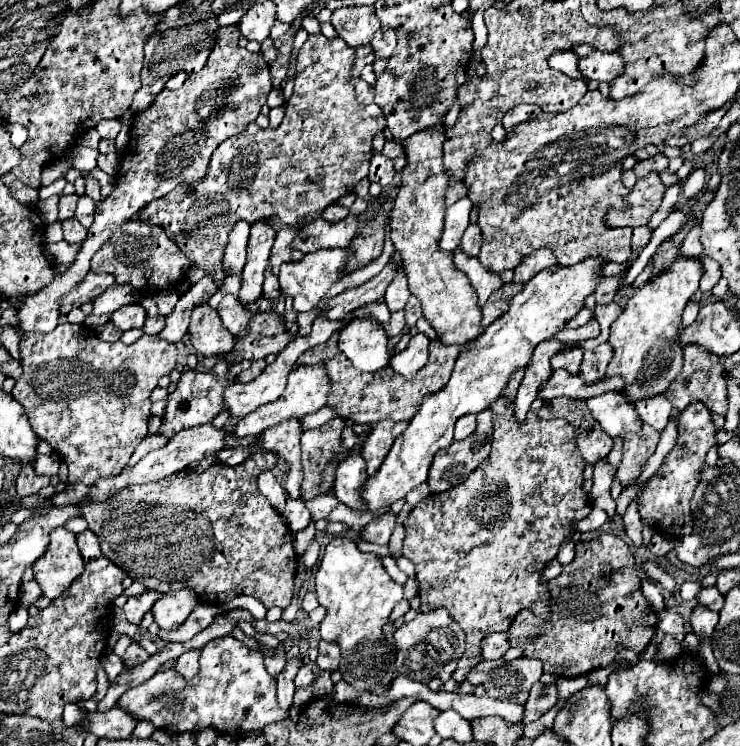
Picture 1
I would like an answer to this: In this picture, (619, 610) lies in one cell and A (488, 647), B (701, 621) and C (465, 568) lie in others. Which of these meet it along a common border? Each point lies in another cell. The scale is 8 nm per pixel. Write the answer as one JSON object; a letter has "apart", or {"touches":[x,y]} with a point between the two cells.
{"A":{"touches":[508,639]},"B":"apart","C":{"touches":[535,614]}}

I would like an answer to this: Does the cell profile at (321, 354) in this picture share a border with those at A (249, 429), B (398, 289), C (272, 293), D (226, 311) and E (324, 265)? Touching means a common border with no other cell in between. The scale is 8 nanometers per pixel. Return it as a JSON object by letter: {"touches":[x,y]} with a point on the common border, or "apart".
{"A":{"touches":[310,364]},"B":"apart","C":"apart","D":"apart","E":"apart"}

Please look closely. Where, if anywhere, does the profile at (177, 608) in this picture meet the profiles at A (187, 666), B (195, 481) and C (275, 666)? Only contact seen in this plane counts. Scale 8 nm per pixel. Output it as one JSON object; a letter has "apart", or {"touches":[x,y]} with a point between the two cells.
{"A":"apart","B":{"touches":[184,587]},"C":"apart"}

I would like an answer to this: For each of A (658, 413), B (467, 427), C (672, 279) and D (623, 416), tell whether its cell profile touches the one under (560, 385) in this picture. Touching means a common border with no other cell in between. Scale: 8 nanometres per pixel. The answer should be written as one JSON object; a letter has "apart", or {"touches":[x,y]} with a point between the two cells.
{"A":"apart","B":"apart","C":{"touches":[621,377]},"D":{"touches":[604,393]}}

